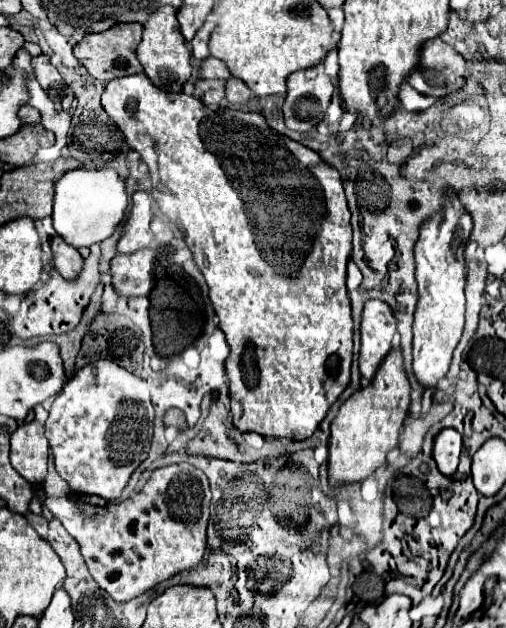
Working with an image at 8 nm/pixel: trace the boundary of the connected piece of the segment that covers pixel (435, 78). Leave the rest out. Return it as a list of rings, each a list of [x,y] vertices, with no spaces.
[[[440,38],[426,40],[420,48],[420,60],[408,84],[426,96],[446,96],[456,90],[456,78],[466,72],[466,60]]]

